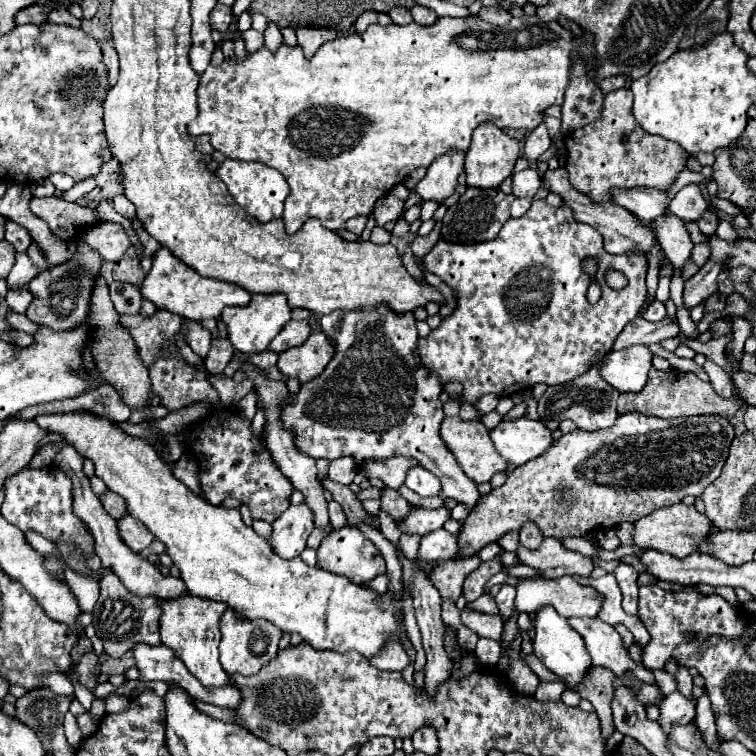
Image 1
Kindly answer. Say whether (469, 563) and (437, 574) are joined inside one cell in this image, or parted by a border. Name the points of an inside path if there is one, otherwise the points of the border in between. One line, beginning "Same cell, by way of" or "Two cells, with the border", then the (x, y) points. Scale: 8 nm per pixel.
Same cell, by way of (454, 569)

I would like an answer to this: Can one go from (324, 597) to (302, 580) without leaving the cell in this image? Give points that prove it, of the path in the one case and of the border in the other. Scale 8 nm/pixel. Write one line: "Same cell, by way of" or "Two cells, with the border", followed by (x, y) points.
Same cell, by way of (322, 590)

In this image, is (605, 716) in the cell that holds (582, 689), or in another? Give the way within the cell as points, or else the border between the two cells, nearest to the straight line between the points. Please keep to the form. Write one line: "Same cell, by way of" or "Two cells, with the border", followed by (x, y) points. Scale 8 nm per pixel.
Same cell, by way of (588, 692)

